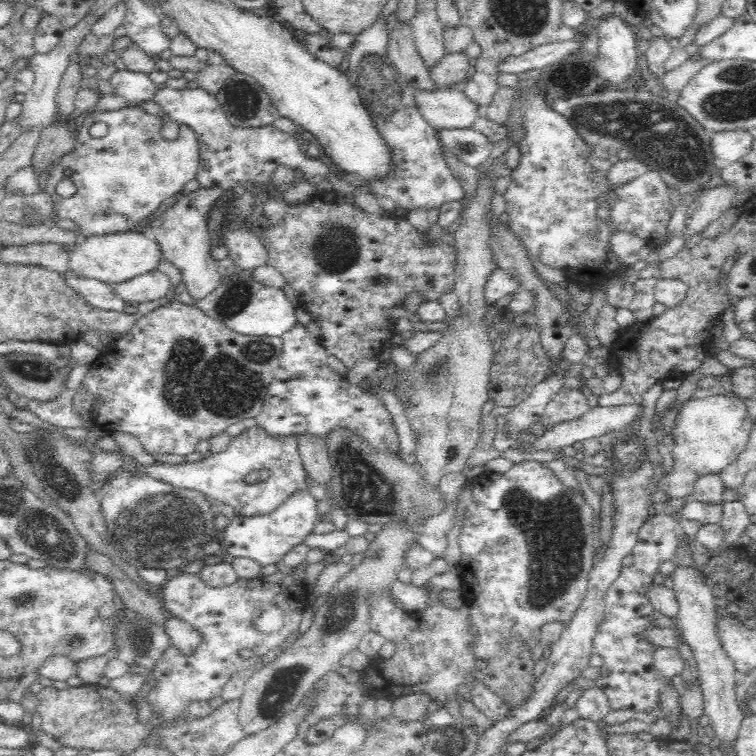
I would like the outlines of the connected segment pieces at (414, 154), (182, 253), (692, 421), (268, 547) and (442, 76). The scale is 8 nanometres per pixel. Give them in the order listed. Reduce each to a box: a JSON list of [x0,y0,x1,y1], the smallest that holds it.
[[347,16,464,213],[147,187,224,300],[658,395,752,498],[219,492,316,567],[429,52,471,89]]

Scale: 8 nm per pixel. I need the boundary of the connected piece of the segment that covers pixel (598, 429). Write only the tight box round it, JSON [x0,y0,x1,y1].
[529,405,643,451]

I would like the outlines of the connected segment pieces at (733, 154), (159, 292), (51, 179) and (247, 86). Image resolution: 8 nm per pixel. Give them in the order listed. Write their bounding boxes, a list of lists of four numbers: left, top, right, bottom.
[[710,129,754,162],[110,268,171,305],[44,105,200,237],[216,73,281,128]]

